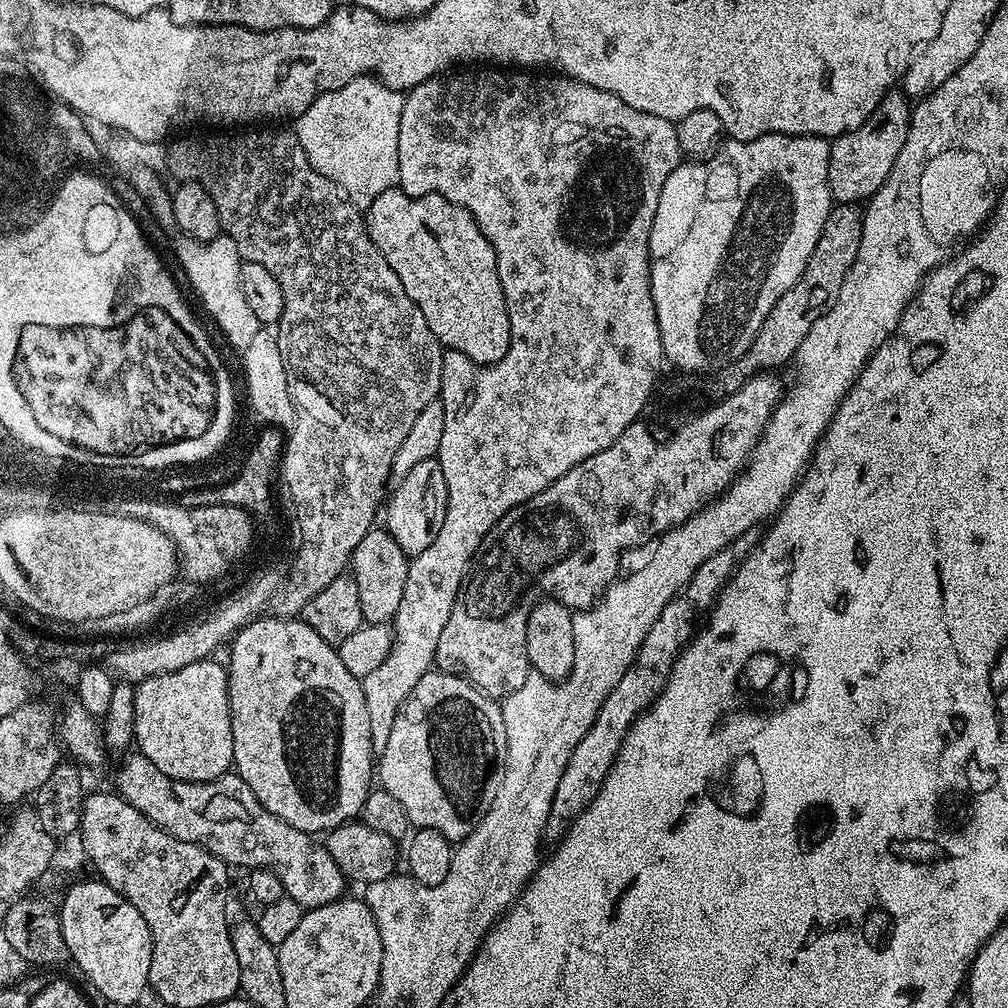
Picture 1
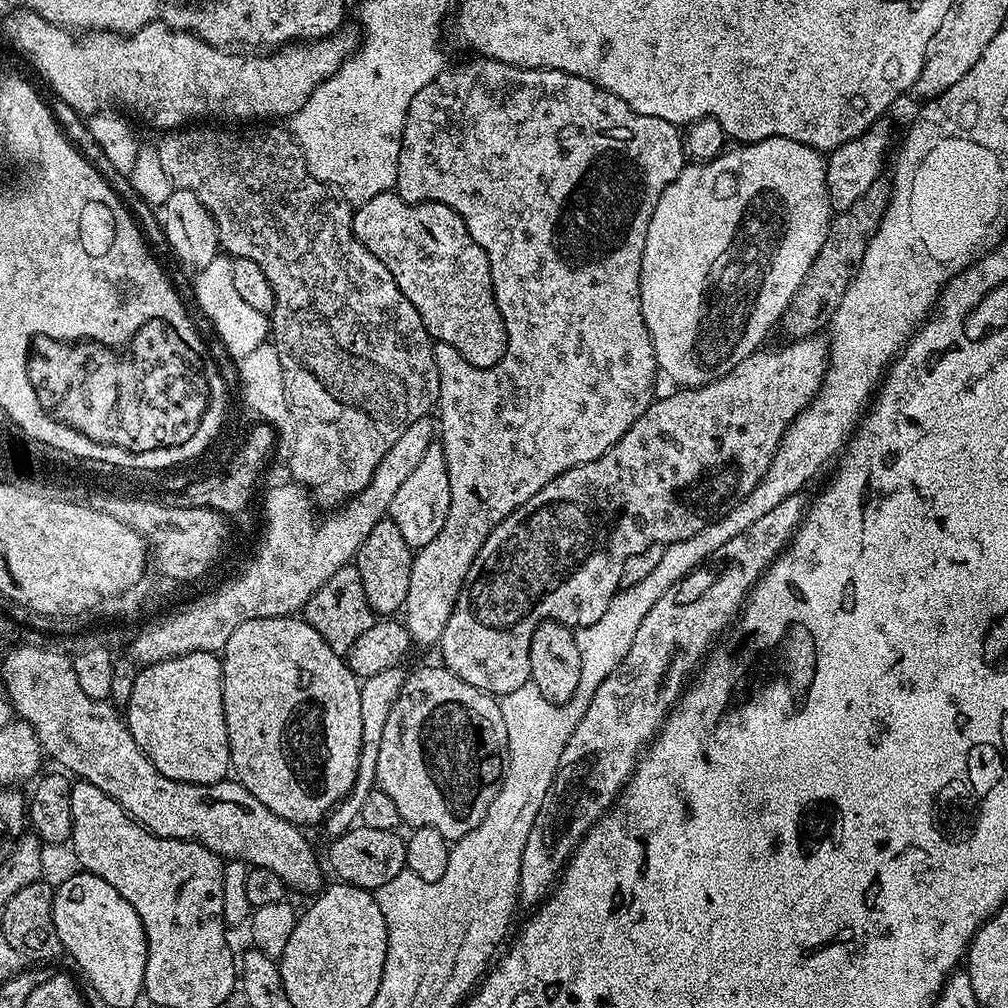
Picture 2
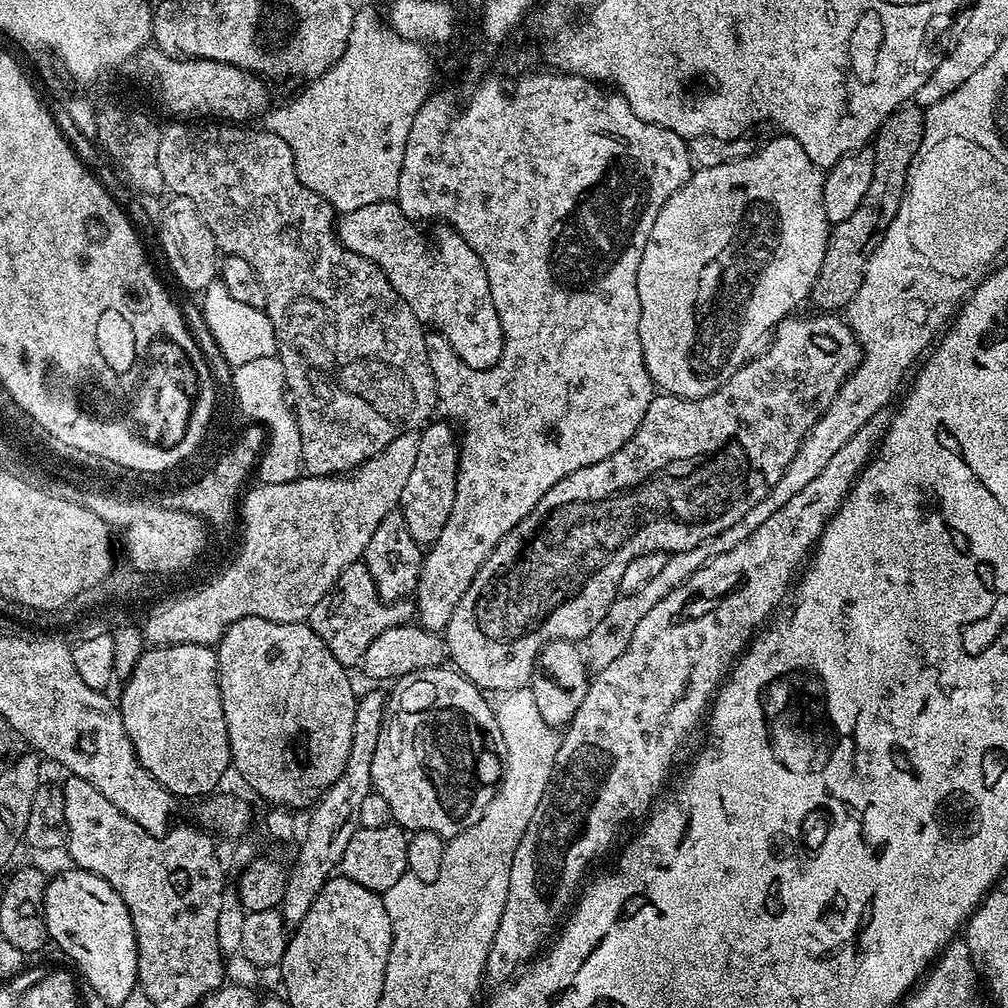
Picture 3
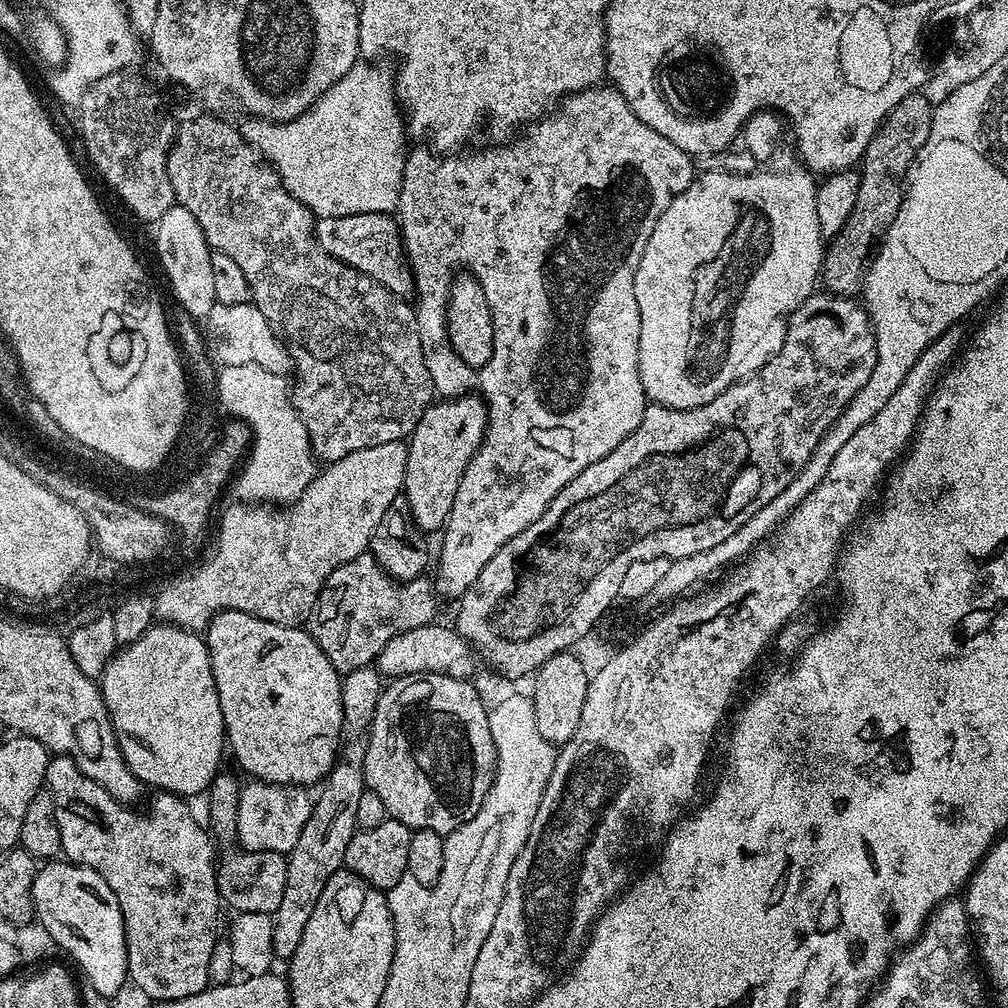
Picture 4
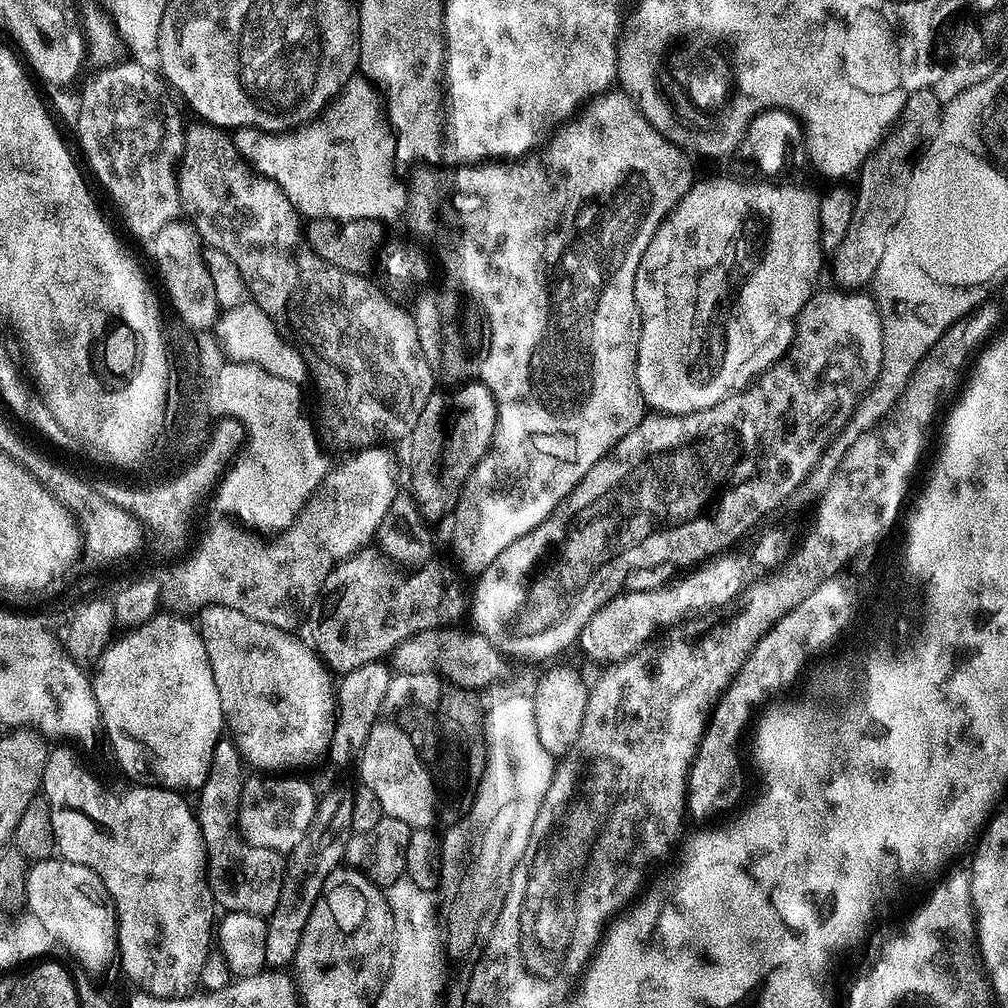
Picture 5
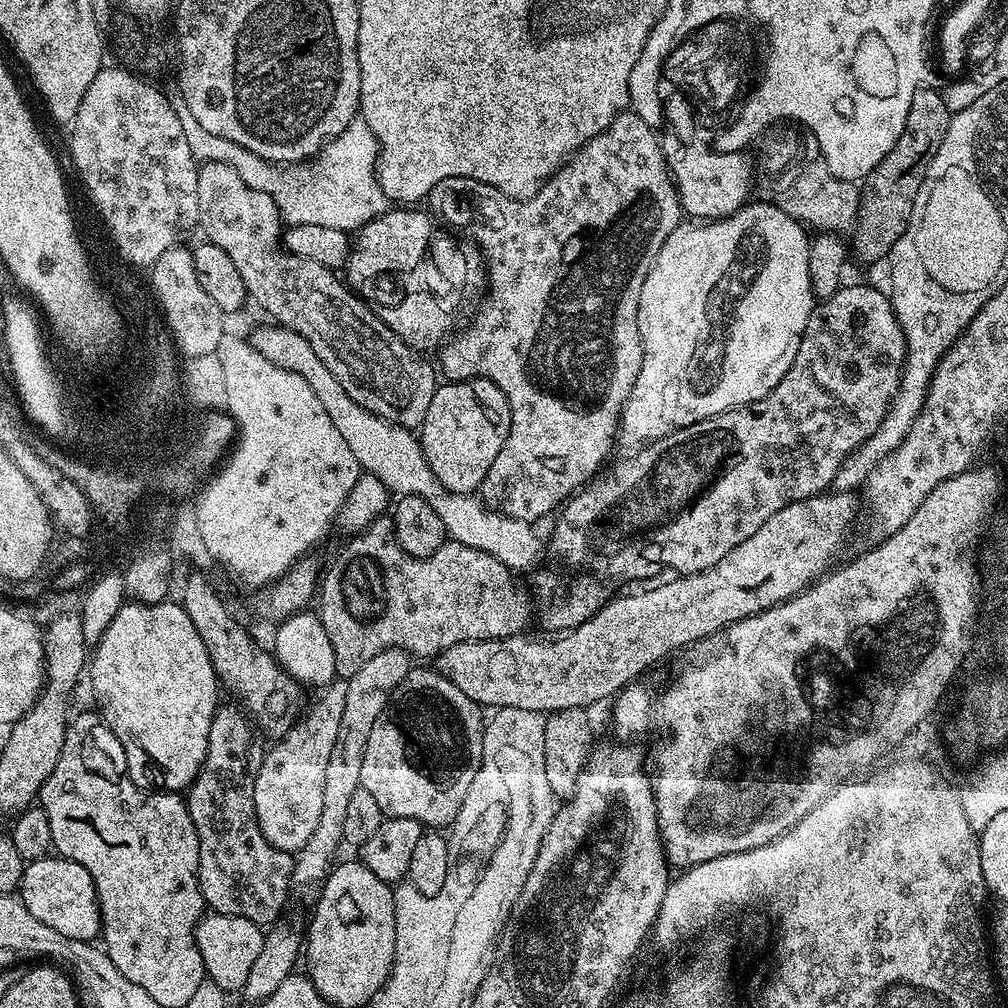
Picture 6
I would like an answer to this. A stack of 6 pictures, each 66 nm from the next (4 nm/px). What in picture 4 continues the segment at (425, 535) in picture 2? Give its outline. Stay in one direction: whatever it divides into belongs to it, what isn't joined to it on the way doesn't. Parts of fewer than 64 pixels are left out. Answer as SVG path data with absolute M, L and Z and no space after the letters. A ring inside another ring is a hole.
M476 394L437 399L422 414L407 441L408 461L402 489L403 499L408 499L407 511L422 533L439 533L447 524L454 494L458 494L458 482L462 482L462 474L483 444L487 431L488 405Z

